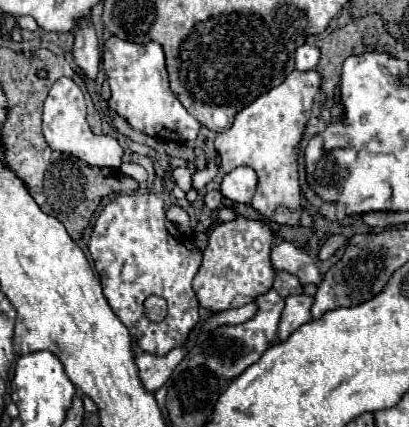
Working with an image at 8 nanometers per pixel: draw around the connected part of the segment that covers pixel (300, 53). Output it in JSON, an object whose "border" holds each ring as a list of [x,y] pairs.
{"border":[[[301,45],[295,51],[295,69],[297,71],[307,71],[315,69],[319,63],[319,49],[313,45]]]}

